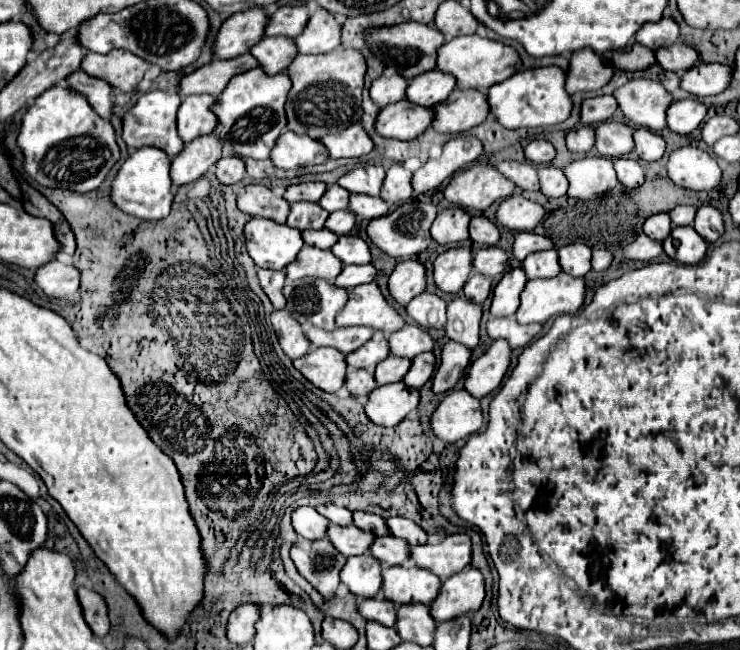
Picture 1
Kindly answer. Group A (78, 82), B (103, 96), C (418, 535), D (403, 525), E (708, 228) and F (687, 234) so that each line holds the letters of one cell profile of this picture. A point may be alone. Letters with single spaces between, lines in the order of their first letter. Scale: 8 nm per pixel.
A B
C D
E
F

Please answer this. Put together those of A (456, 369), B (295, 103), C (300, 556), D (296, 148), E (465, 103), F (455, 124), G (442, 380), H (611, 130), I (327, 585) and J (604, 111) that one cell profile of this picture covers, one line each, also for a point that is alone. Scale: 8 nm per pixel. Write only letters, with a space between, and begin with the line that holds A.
A G
B
C I
D
E F
H
J

